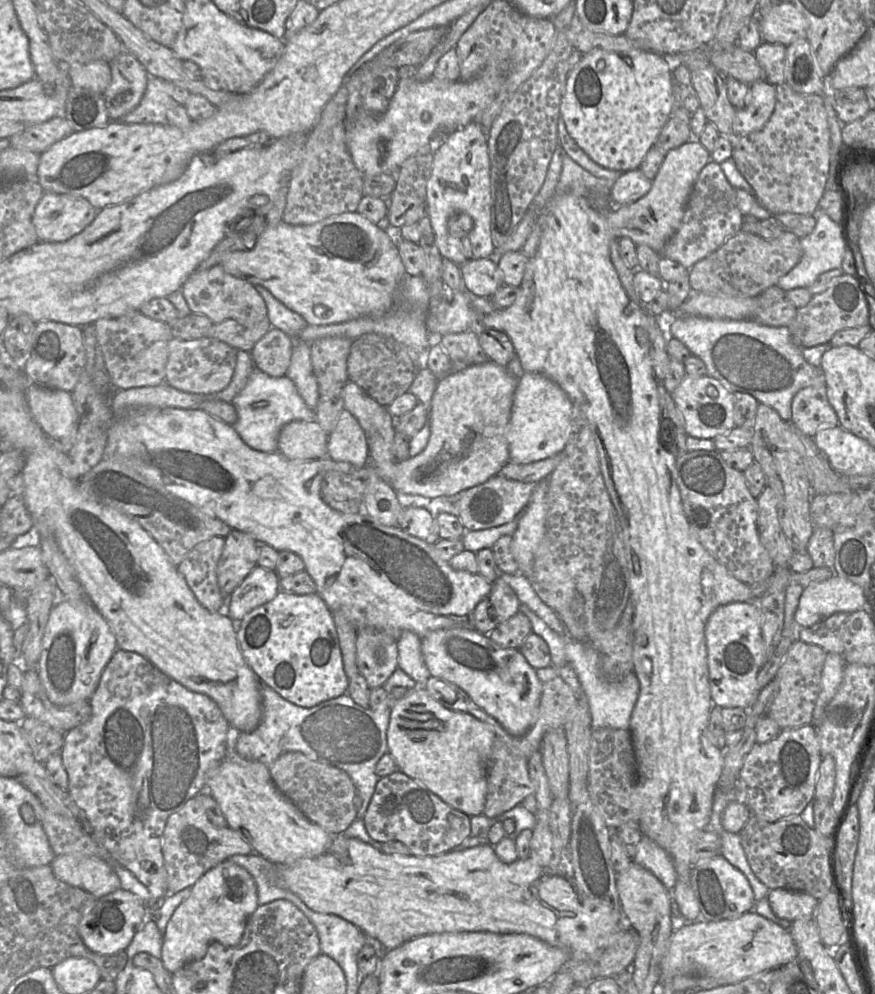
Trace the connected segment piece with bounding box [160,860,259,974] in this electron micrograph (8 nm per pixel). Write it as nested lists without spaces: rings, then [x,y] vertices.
[[[226,860],[207,871],[191,888],[191,894],[171,916],[165,933],[161,962],[171,974],[184,965],[200,960],[212,942],[226,947],[236,946],[247,920],[259,906],[253,877],[241,866]]]

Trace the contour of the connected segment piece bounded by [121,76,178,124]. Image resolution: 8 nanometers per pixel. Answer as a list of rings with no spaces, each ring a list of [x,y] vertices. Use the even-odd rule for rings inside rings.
[[[149,76],[147,87],[140,103],[121,121],[125,124],[166,124],[167,111],[177,105],[172,97],[174,84]]]

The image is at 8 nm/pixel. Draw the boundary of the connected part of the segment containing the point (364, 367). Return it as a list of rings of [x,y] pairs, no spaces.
[[[368,333],[353,340],[347,359],[347,372],[349,381],[387,407],[396,397],[409,390],[417,369],[404,344],[391,337]]]

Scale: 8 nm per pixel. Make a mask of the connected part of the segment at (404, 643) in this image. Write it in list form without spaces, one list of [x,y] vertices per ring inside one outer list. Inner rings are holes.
[[[403,631],[397,638],[398,668],[416,681],[418,687],[424,687],[431,677],[422,653],[421,638],[412,631]]]

